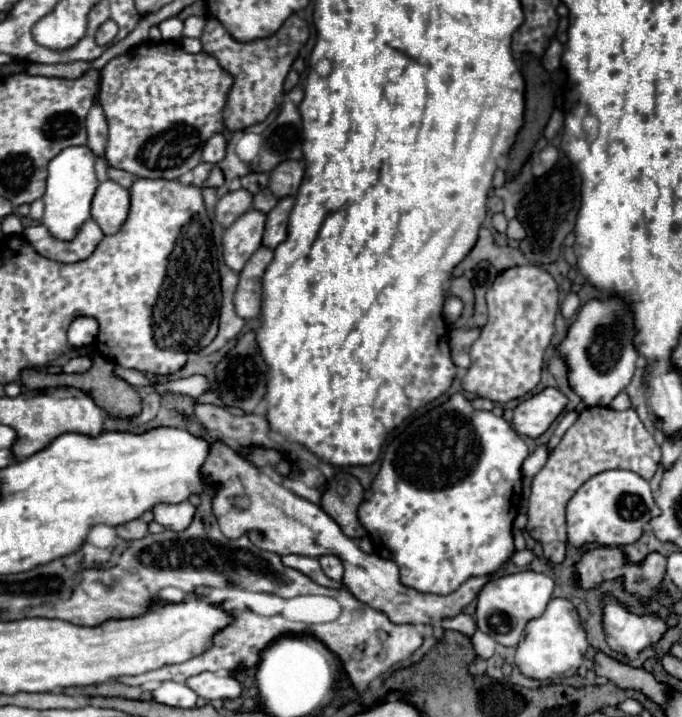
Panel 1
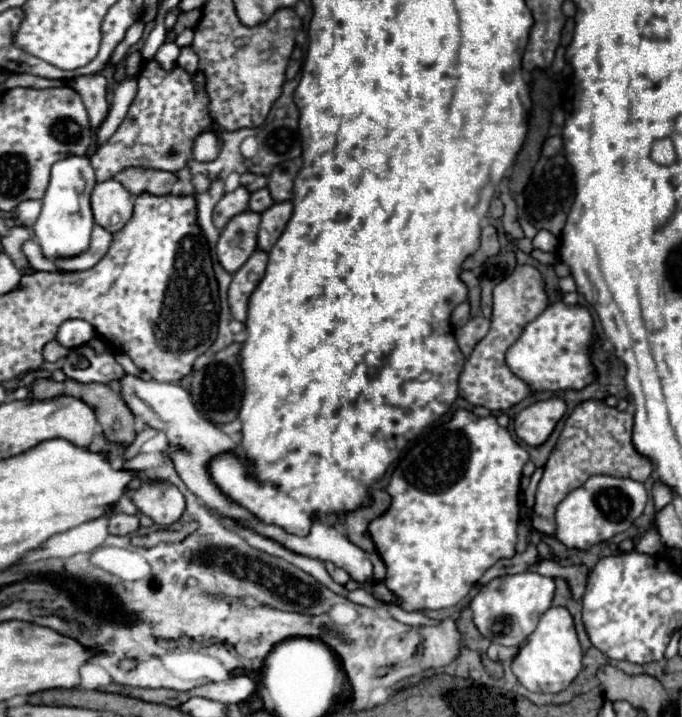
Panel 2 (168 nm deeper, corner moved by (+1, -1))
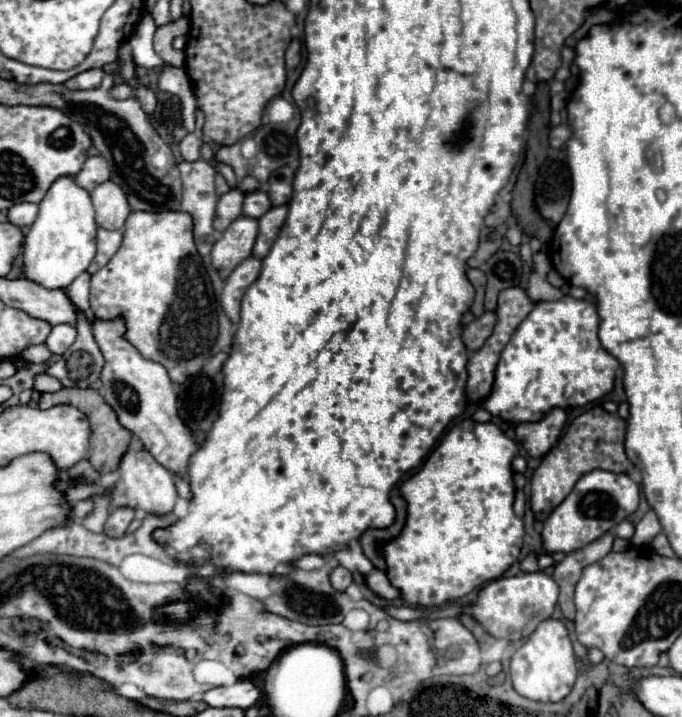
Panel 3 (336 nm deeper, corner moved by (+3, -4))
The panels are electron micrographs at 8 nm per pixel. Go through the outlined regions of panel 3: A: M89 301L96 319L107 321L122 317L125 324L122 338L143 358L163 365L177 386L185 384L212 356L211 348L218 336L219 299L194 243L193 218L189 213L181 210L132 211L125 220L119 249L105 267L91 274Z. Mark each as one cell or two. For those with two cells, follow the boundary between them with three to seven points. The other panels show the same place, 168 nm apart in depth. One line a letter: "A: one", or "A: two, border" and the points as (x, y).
A: one

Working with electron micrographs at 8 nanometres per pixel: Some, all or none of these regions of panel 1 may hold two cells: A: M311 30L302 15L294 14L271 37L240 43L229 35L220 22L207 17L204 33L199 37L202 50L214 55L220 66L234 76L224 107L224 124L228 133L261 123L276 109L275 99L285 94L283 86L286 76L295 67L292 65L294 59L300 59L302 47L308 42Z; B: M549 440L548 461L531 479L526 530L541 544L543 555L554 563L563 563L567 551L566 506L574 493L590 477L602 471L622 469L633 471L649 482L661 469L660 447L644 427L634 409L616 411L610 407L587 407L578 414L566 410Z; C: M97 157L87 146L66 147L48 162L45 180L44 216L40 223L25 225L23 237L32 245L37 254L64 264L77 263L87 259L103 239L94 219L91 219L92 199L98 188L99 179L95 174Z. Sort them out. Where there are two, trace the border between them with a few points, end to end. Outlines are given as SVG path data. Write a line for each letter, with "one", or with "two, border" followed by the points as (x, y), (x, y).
A: one
B: two, border (578, 414), (564, 434), (551, 453)
C: two, border (90, 219), (75, 232), (72, 238), (66, 241), (54, 237), (40, 223)

